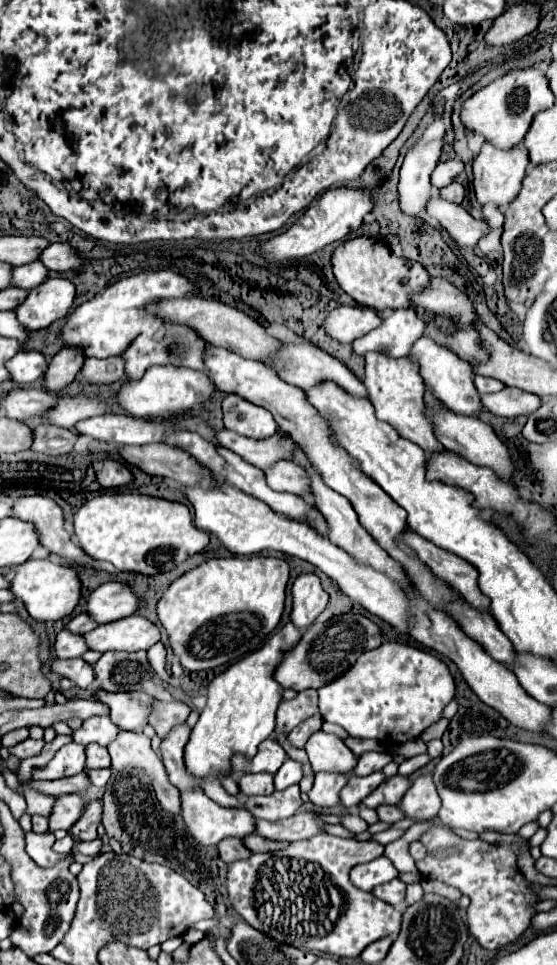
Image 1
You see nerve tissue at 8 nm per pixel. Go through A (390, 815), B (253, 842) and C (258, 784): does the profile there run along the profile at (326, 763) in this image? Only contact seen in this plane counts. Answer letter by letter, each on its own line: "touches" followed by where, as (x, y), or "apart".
A: apart
B: apart
C: apart

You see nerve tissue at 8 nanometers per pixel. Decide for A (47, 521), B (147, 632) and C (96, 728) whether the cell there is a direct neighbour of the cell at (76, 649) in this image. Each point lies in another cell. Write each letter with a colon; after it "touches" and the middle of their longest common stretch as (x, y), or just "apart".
A: apart
B: touches (85, 642)
C: apart

